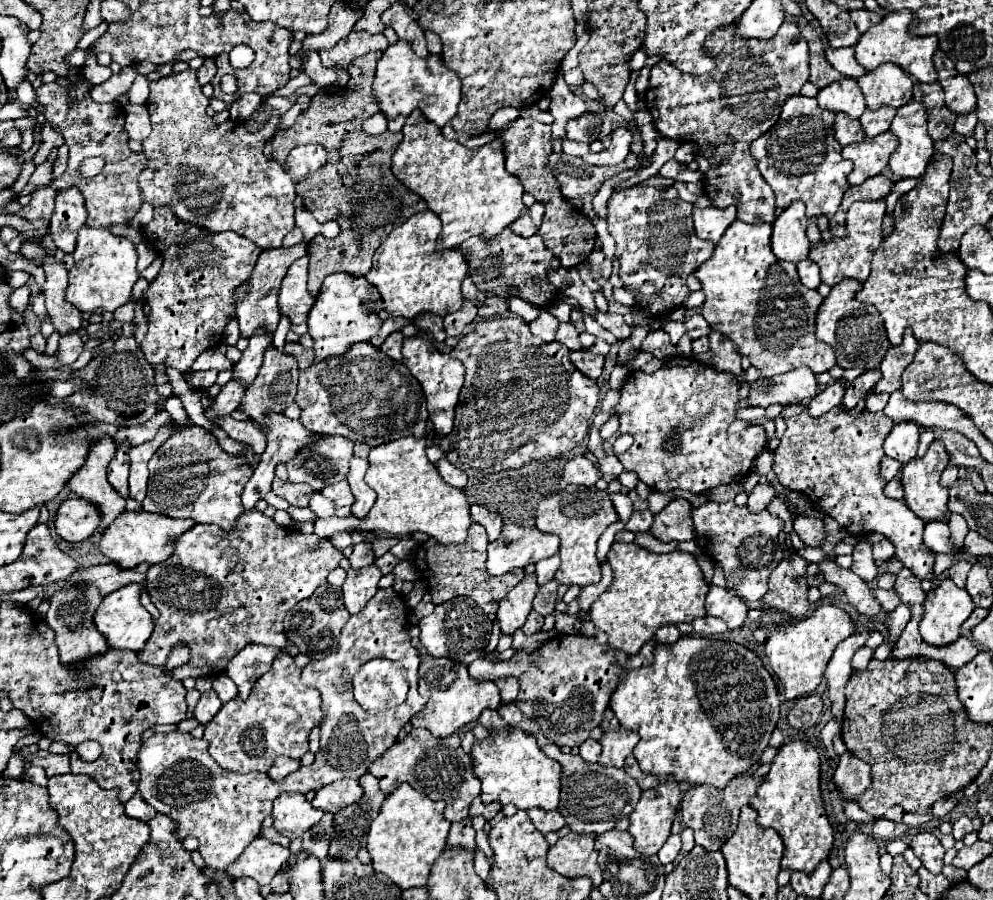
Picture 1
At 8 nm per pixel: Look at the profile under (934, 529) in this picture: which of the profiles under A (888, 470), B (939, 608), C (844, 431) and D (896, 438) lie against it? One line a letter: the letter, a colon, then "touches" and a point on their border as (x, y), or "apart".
A: apart
B: apart
C: touches (925, 543)
D: apart

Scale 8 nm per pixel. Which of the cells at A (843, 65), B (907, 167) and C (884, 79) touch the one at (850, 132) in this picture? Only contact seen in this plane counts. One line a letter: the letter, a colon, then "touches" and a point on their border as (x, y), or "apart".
A: apart
B: apart
C: apart

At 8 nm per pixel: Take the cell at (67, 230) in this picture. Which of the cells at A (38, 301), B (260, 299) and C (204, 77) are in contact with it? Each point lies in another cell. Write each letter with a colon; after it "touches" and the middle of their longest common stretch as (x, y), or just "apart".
A: apart
B: apart
C: apart

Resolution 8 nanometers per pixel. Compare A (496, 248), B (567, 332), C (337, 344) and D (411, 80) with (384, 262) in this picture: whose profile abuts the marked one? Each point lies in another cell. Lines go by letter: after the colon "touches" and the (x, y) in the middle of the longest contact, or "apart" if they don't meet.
A: touches (464, 260)
B: apart
C: touches (380, 296)
D: apart

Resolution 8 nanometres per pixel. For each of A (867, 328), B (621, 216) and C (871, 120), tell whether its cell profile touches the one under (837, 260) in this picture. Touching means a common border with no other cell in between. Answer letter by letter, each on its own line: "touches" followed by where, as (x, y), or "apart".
A: touches (848, 277)
B: apart
C: apart

